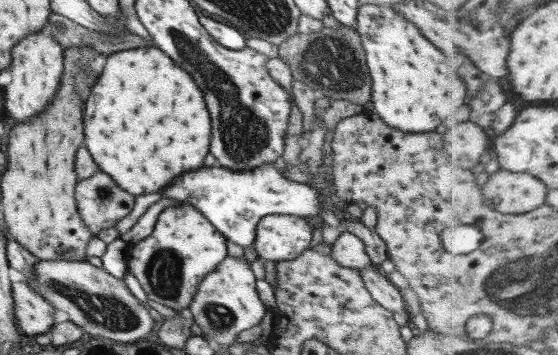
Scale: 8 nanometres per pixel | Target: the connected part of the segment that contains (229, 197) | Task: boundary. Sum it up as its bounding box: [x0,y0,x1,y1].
[162,162,320,248]

